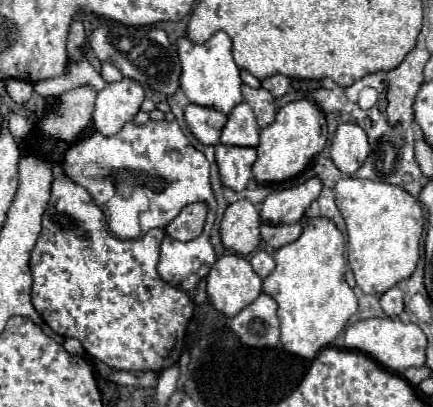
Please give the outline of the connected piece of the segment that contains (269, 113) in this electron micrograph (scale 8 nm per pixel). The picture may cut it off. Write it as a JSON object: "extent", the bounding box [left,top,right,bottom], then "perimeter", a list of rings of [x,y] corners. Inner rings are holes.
{"extent":[242,85,276,127],"perimeter":[[[242,85],[242,95],[244,95],[244,101],[254,109],[260,127],[266,127],[274,121],[276,105],[274,105],[274,97],[266,89],[262,89],[262,87],[252,89],[248,85]]]}

